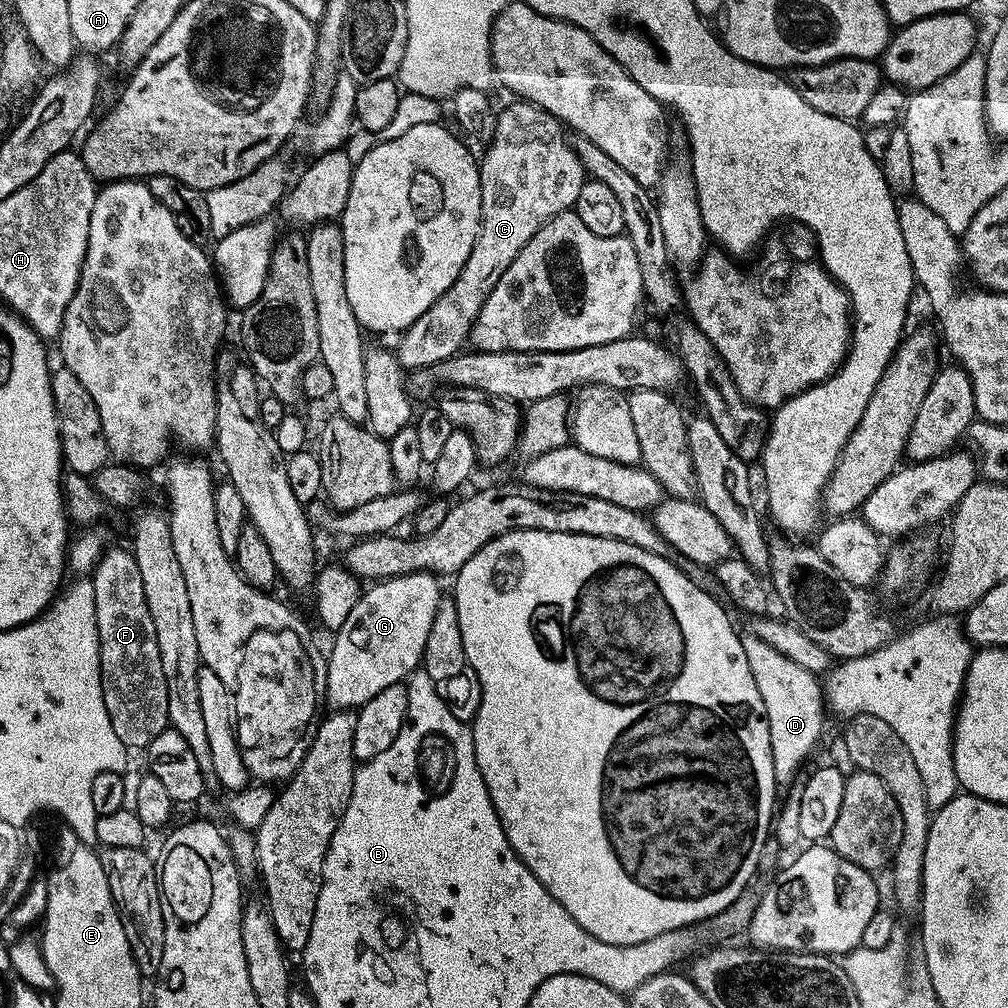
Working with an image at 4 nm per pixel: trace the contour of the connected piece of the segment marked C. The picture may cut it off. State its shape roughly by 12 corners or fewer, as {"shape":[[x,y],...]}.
{"shape":[[516,102],[480,165],[466,266],[394,355],[428,370],[586,179],[565,129]]}

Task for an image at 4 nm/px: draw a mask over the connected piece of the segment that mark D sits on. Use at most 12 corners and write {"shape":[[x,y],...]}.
{"shape":[[741,635],[762,694],[777,785],[788,786],[824,732],[813,673]]}

